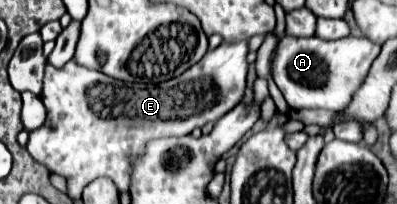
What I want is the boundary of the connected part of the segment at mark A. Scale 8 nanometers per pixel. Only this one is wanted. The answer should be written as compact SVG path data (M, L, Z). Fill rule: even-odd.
M283 36L279 42L279 52L273 62L273 80L287 100L289 108L323 108L341 112L349 106L353 94L365 80L369 66L377 58L381 46L369 38L347 36L341 40L321 40L313 38L293 38Z

